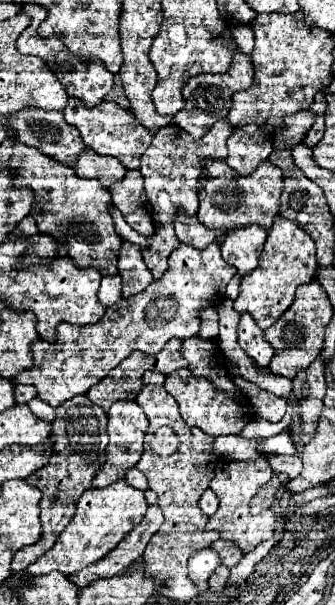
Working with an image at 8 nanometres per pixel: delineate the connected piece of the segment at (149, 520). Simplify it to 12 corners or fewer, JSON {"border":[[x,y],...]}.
{"border":[[150,505],[144,519],[118,543],[114,553],[74,573],[84,587],[100,577],[124,573],[144,553],[164,523]]}

